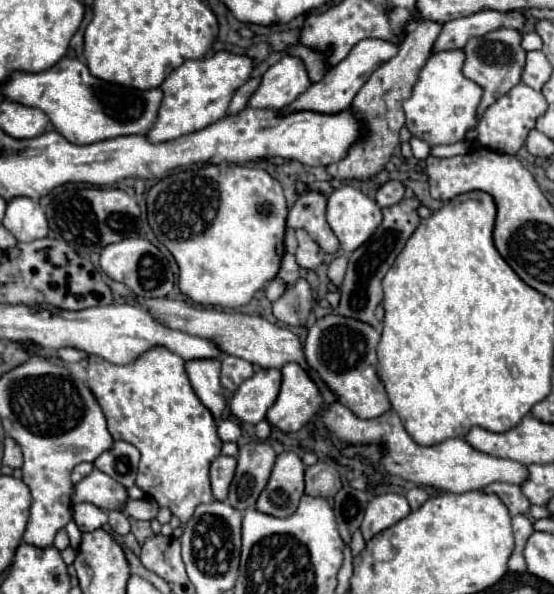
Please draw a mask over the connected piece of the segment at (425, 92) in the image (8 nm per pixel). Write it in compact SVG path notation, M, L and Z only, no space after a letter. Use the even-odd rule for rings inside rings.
M450 49L430 55L418 75L410 99L406 99L402 105L410 133L418 139L424 139L432 147L456 143L478 125L476 109L482 99L482 87L464 77L462 61L466 61L466 53L462 53L462 49Z

